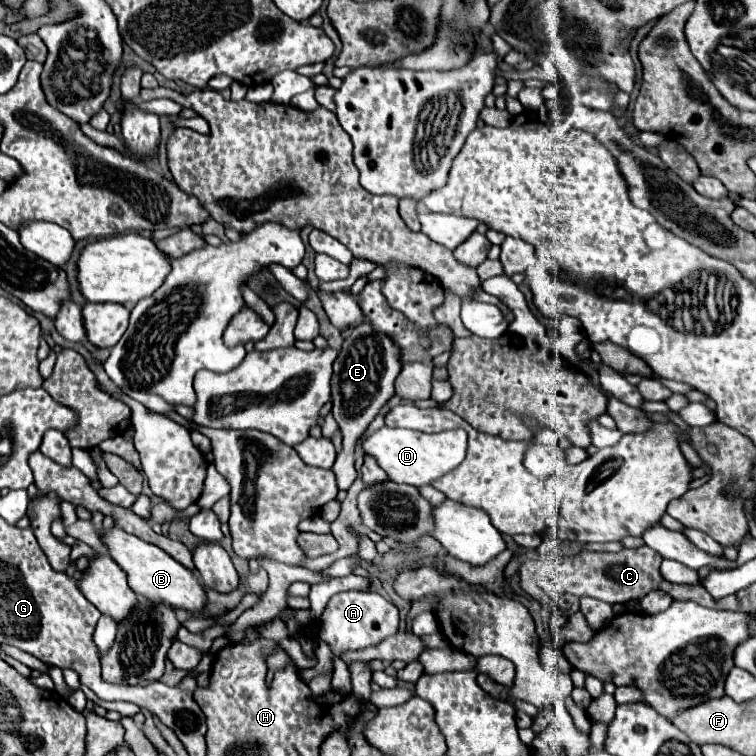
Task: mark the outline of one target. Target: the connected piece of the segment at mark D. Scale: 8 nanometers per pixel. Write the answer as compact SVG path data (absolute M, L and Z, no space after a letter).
M380 428L364 444L364 452L372 454L378 464L386 470L388 478L398 484L412 486L430 486L444 474L452 472L466 456L466 432L464 430L444 430L438 434L426 434L418 430L402 428Z

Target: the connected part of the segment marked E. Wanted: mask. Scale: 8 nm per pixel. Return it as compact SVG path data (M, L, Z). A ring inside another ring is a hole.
M364 322L362 326L346 334L342 350L334 360L334 376L332 376L332 400L334 400L332 414L344 434L344 450L332 466L340 490L348 490L356 478L354 470L356 442L366 430L366 426L380 412L380 408L394 396L394 380L398 372L400 372L398 350L394 350L394 342L390 342L386 334L374 332L370 322Z

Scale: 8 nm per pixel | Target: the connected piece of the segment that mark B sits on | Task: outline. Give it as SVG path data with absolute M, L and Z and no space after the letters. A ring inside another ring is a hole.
M116 526L110 528L108 532L102 530L102 538L110 550L110 556L118 562L118 566L122 566L122 570L126 570L130 588L136 594L140 594L152 602L162 602L172 608L182 608L192 614L198 614L204 610L204 606L208 602L204 584L196 578L196 574L192 570L182 566L178 560L174 560L162 548L158 548L142 538L136 538L134 534L128 534Z

